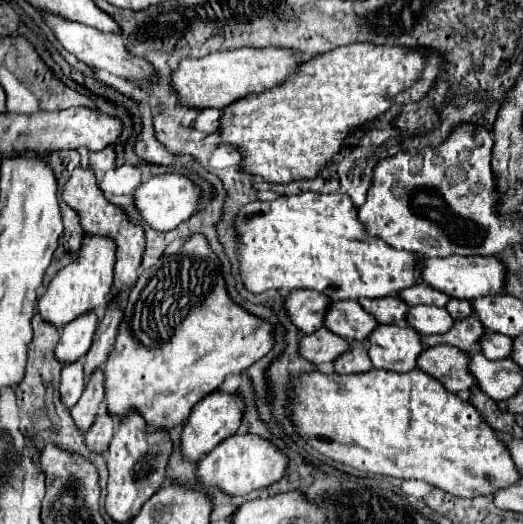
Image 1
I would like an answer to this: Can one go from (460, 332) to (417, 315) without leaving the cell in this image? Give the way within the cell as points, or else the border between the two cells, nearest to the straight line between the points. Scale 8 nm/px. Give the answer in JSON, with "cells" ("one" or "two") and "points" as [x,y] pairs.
{"cells":"two","points":[[421,335],[434,335],[446,333],[448,330],[450,330],[452,326],[454,326],[455,321]]}

